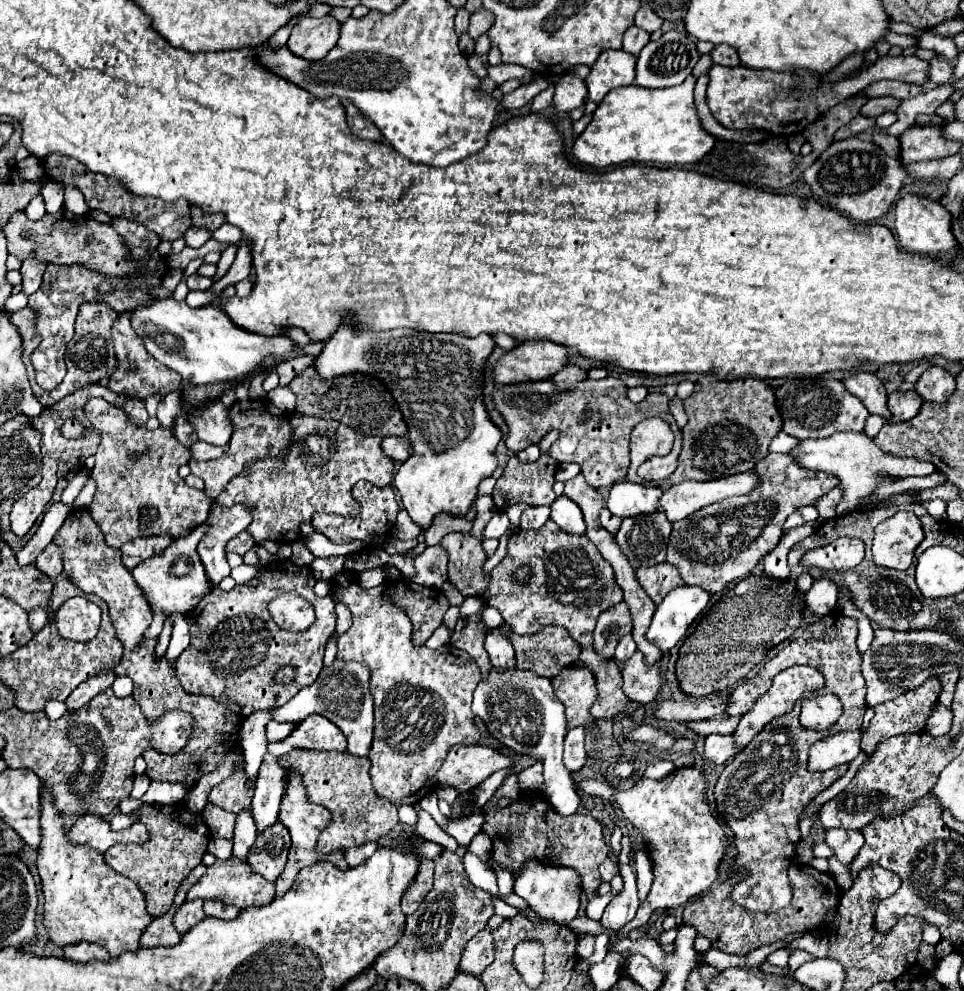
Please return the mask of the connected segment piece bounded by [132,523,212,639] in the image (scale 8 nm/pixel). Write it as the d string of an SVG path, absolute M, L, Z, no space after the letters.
M204 523L200 527L196 527L188 537L180 537L180 541L172 541L160 555L150 557L148 561L140 563L132 575L136 577L136 583L140 585L140 589L144 591L152 611L154 611L154 621L152 625L146 629L146 639L156 639L162 631L162 623L164 617L168 617L172 611L180 611L180 613L188 613L190 609L194 609L200 599L204 595L208 595L212 591L212 583L206 575L206 569L196 553L196 545L198 541L204 537L204 533L210 529L210 523Z

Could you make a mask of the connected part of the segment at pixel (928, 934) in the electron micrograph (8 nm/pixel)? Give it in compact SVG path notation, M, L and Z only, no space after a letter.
M925 923L922 927L923 940L936 945L941 939L941 934L938 928L930 923Z

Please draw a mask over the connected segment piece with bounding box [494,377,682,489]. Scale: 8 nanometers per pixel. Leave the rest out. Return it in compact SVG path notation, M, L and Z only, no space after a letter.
M604 377L598 381L584 379L580 385L564 393L560 393L550 381L528 381L518 385L500 385L494 393L494 403L508 423L506 437L510 451L518 453L532 443L540 443L550 429L558 429L560 439L552 447L552 457L556 457L560 463L578 463L588 485L594 489L612 487L616 481L626 479L626 471L630 467L628 443L634 425L648 417L662 417L674 431L673 447L665 456L649 458L639 467L638 475L646 481L665 479L675 471L682 446L682 431L668 409L670 399L664 393L650 393L644 401L632 403L626 391L626 385L614 377Z

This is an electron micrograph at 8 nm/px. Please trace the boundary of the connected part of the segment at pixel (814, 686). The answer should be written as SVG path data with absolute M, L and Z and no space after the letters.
M790 667L790 669L780 671L780 673L774 677L772 687L768 689L768 693L766 693L764 697L760 697L760 701L754 705L754 709L752 709L748 715L744 715L744 717L740 719L738 729L732 733L732 737L734 737L734 741L736 741L736 749L742 751L742 749L752 741L752 737L754 737L766 723L770 723L770 721L772 721L774 717L778 717L778 715L784 715L784 713L792 711L794 703L796 703L798 699L802 699L808 691L814 693L814 691L818 691L818 689L822 689L822 687L824 687L824 677L822 677L820 671L816 671L816 669L812 669L812 667Z

